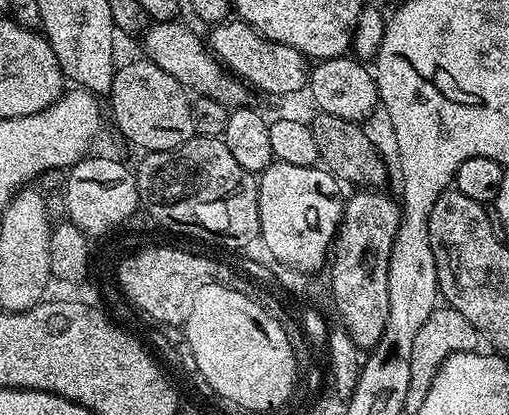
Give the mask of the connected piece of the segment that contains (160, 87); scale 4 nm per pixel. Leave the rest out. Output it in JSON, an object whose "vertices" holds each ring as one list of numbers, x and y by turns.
{"vertices":[[148,58,123,63,116,69,107,95,107,108,113,111,117,128,137,148,146,153,170,152,194,137,191,126,191,96,167,70,159,70]]}

